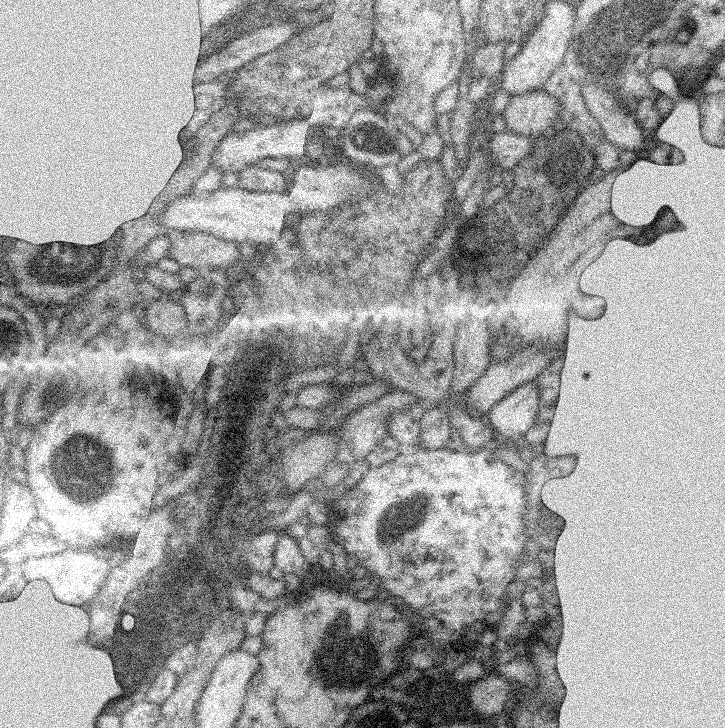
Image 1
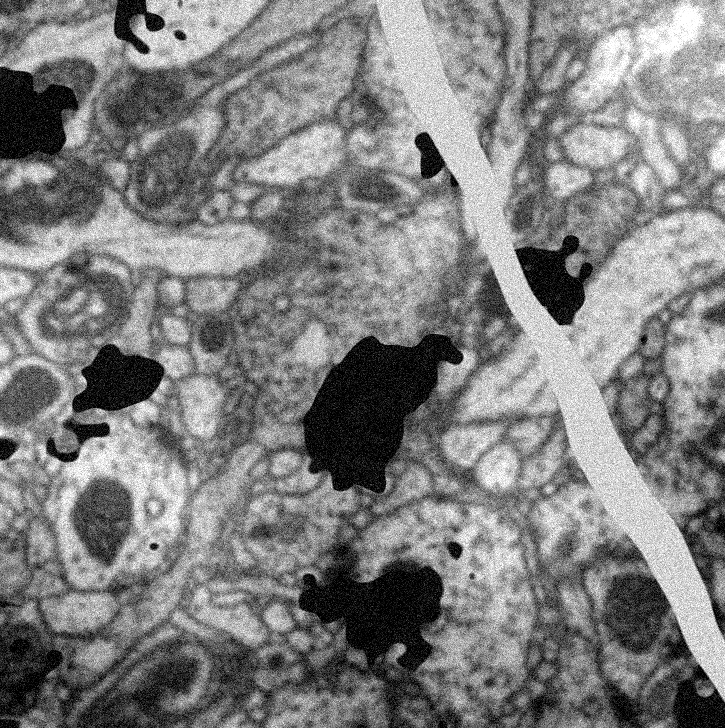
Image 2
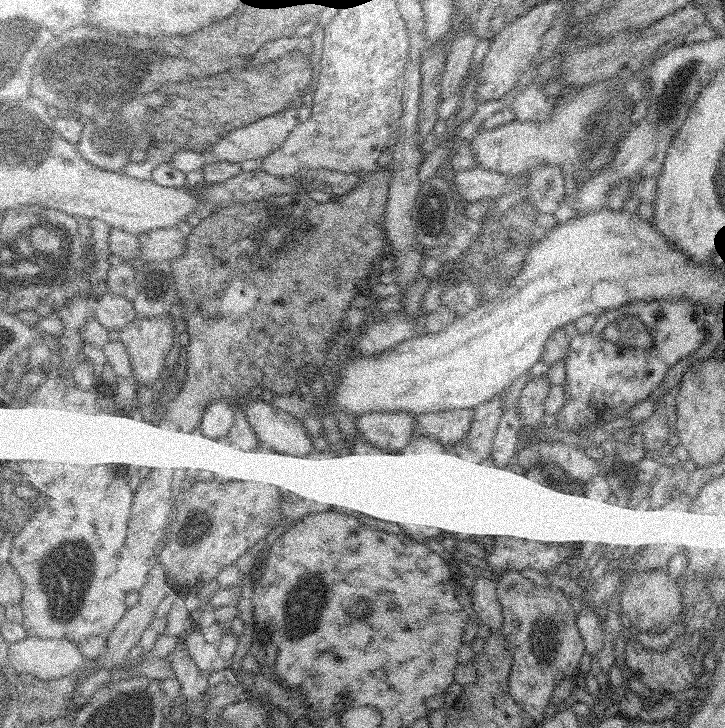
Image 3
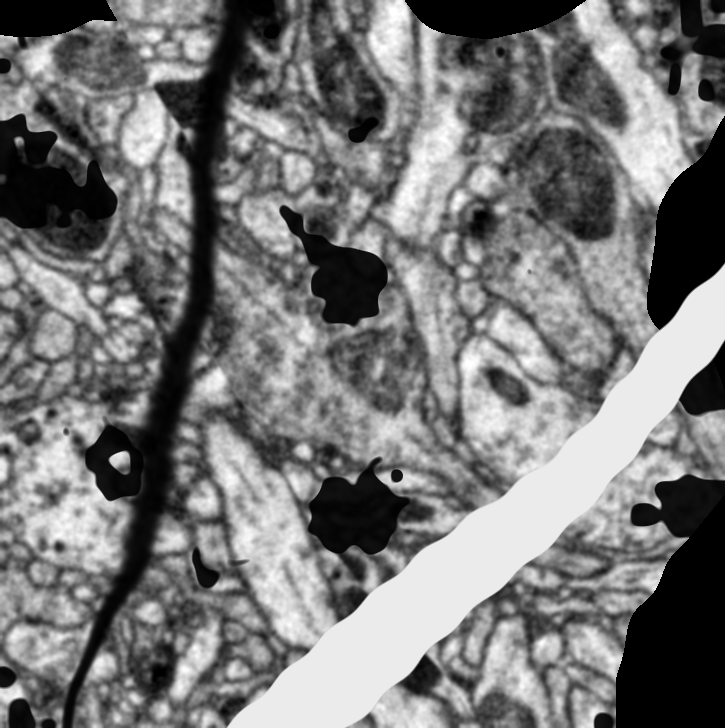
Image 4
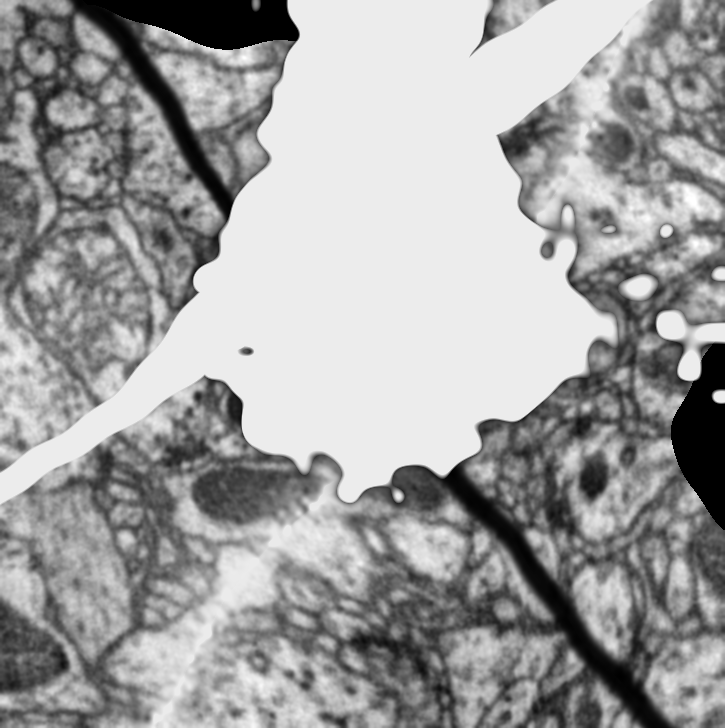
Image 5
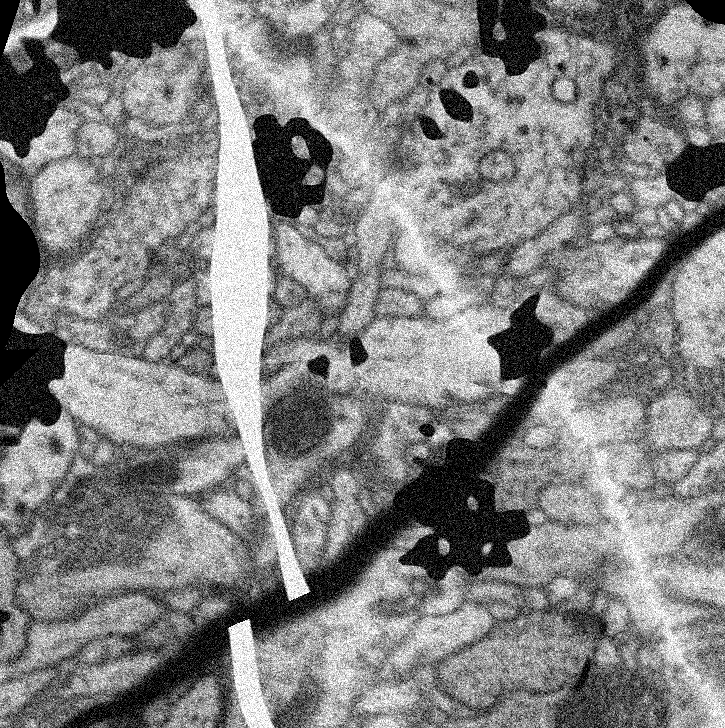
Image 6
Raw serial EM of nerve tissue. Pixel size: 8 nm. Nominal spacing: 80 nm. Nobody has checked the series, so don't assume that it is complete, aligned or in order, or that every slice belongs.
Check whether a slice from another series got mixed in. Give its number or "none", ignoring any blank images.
5

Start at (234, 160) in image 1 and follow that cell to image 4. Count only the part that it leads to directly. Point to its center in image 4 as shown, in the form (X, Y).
(511, 330)

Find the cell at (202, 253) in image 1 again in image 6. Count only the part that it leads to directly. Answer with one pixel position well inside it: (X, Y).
(569, 503)

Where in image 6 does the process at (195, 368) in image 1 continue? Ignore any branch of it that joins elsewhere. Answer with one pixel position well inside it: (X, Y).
(605, 421)

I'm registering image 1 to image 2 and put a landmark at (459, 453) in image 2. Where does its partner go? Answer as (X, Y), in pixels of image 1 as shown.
(472, 407)

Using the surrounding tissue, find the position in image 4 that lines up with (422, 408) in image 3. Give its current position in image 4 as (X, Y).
(236, 544)

